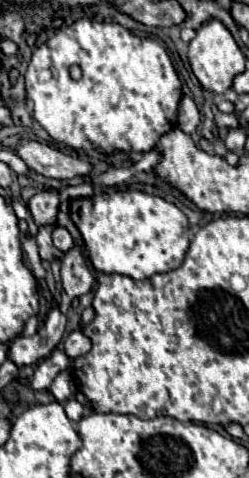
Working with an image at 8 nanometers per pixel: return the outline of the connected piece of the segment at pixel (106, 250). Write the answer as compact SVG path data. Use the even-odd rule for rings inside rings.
M140 190L78 198L70 204L70 216L86 242L92 264L106 274L114 272L134 280L146 280L152 274L178 268L192 242L186 214L172 202Z

